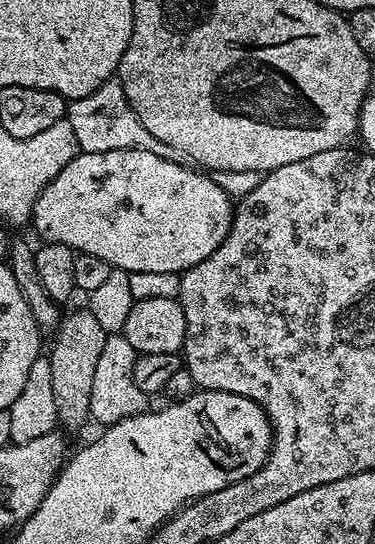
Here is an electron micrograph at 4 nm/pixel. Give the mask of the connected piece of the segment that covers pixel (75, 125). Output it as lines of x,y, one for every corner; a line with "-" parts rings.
116,79
107,80
99,90
87,94
83,98
72,101
67,108
67,119
71,122
71,130
75,130
77,147
81,152
106,152
107,150
151,150
160,156
166,155
166,148
139,122
135,110
127,102
127,94
123,94
123,86

